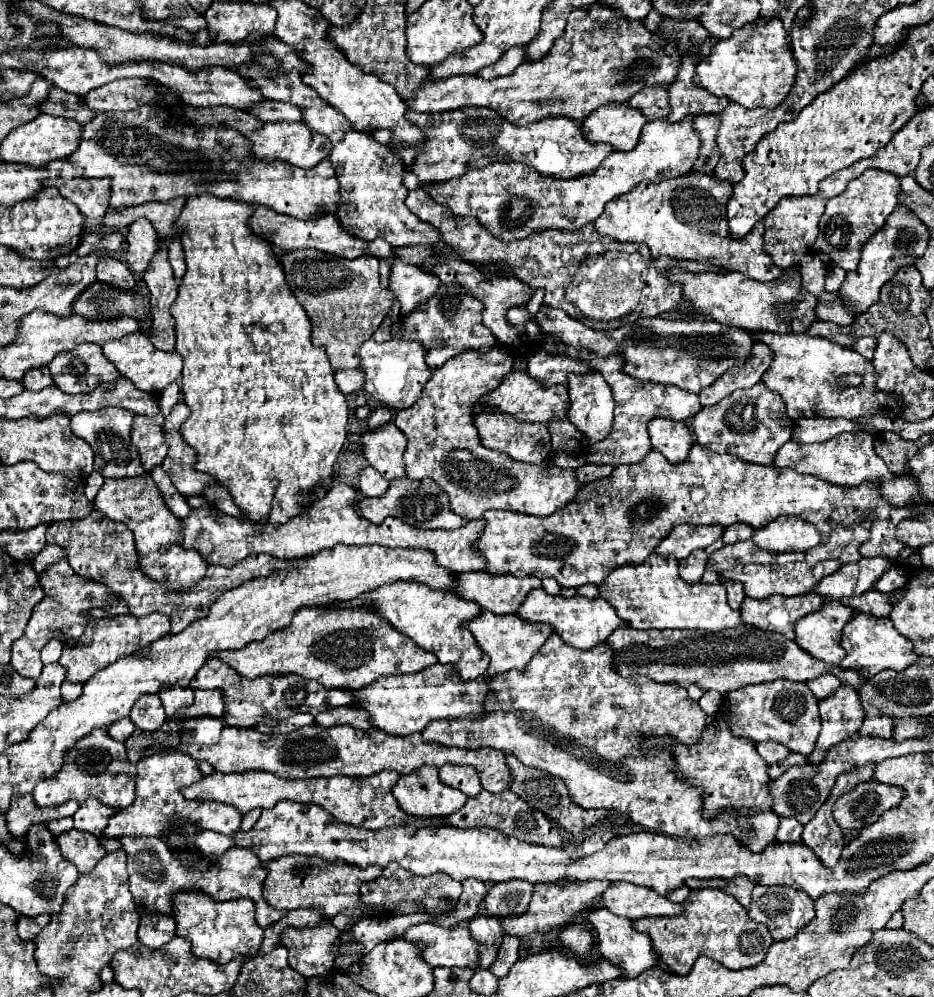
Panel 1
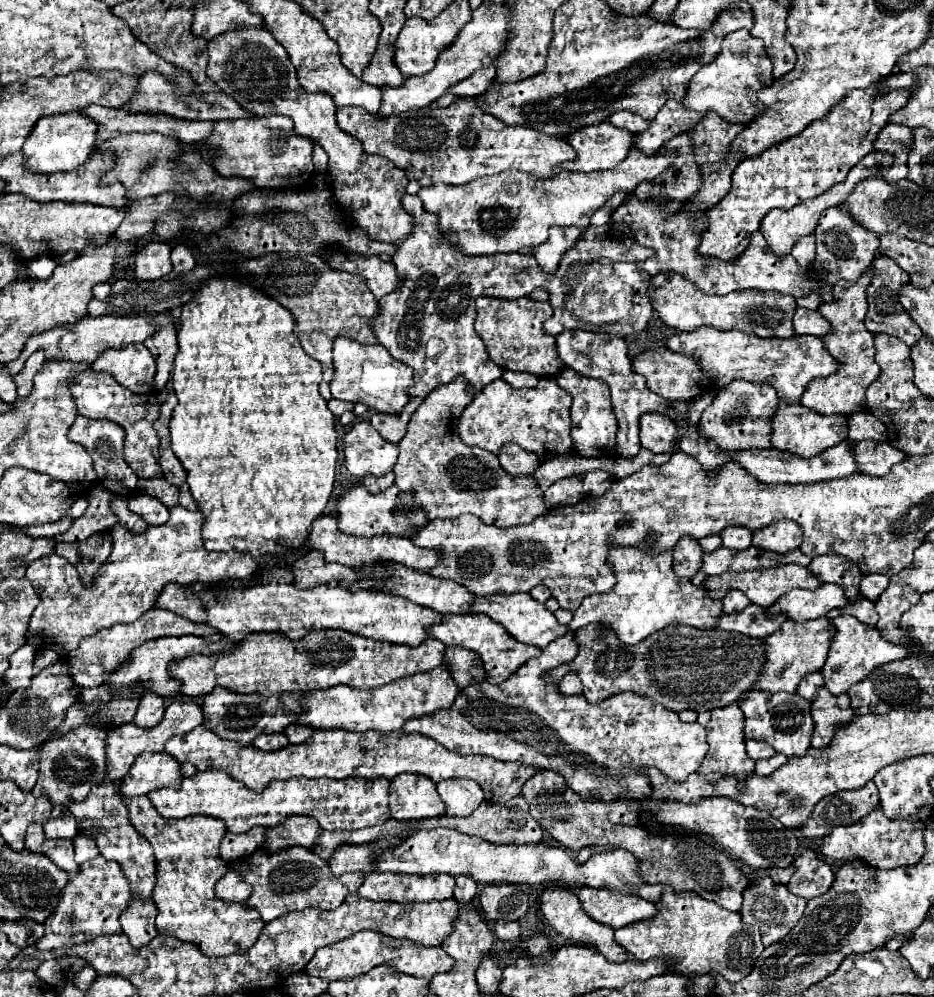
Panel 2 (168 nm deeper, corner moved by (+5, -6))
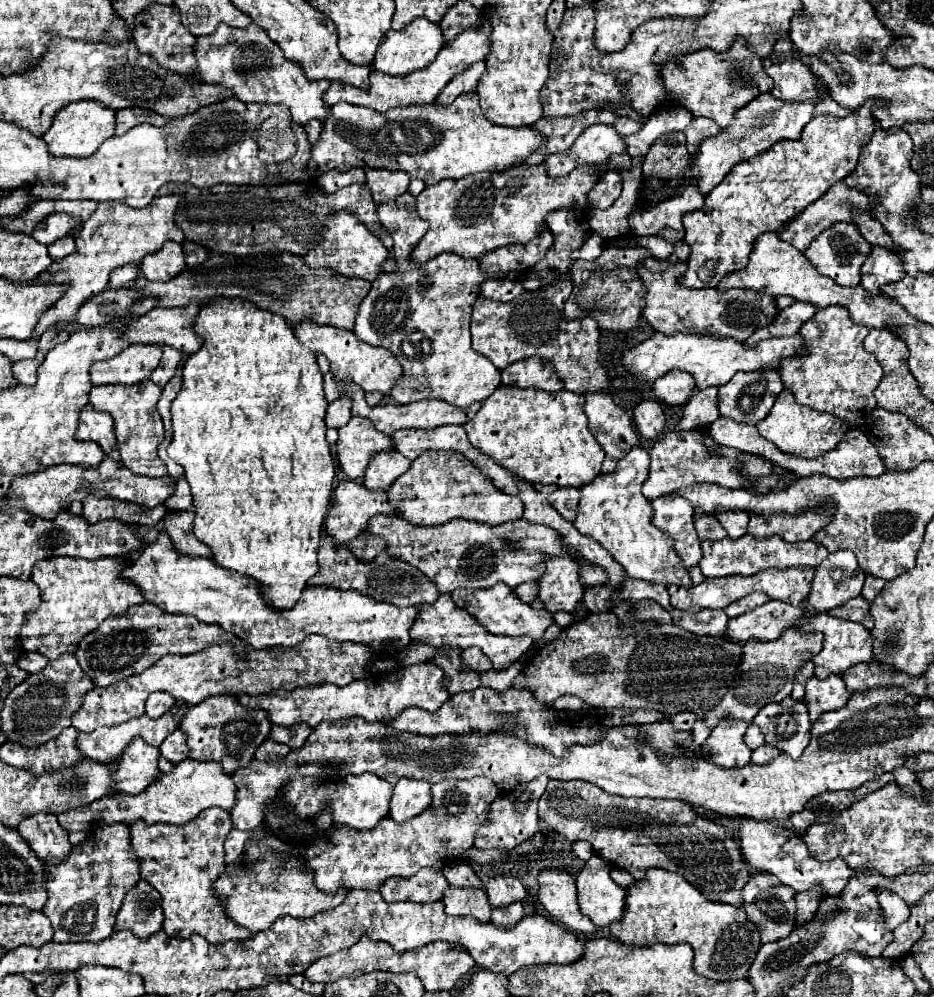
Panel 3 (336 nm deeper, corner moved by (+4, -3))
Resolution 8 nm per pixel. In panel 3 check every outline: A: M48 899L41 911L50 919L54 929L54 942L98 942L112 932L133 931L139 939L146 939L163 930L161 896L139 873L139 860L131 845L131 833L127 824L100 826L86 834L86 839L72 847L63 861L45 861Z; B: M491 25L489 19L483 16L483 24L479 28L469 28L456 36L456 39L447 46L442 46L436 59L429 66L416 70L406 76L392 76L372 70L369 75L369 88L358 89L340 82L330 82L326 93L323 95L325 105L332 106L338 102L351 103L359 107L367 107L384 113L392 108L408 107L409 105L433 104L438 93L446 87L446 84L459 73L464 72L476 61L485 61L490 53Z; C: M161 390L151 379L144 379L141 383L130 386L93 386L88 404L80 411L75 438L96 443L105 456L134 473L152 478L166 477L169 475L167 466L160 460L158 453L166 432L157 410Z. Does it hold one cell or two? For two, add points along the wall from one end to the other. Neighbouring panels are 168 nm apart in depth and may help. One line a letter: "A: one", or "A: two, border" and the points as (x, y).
A: two, border (141, 879), (125, 893), (121, 905), (115, 914), (112, 927), (114, 931)
B: one
C: two, border (89, 402), (96, 410), (105, 411), (111, 416), (116, 443), (115, 447), (120, 462)

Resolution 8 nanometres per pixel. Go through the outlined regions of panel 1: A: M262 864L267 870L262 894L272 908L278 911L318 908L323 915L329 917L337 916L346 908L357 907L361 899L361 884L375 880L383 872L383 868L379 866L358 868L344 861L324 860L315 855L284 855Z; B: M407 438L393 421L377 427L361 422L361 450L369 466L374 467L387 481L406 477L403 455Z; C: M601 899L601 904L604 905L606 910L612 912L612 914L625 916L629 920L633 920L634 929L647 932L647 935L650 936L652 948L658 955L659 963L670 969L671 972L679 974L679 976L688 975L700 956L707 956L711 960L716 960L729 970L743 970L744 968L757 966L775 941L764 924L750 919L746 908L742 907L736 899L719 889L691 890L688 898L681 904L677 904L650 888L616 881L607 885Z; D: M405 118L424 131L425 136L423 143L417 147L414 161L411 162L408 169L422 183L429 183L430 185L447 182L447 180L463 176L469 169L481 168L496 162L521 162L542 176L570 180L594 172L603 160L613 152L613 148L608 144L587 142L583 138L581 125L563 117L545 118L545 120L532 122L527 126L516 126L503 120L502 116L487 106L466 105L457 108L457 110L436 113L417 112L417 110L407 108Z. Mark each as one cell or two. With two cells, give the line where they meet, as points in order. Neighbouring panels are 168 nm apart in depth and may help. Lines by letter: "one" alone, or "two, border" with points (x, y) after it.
A: one
B: one
C: two, border (681, 903), (681, 911), (675, 915), (645, 916), (633, 921)
D: one

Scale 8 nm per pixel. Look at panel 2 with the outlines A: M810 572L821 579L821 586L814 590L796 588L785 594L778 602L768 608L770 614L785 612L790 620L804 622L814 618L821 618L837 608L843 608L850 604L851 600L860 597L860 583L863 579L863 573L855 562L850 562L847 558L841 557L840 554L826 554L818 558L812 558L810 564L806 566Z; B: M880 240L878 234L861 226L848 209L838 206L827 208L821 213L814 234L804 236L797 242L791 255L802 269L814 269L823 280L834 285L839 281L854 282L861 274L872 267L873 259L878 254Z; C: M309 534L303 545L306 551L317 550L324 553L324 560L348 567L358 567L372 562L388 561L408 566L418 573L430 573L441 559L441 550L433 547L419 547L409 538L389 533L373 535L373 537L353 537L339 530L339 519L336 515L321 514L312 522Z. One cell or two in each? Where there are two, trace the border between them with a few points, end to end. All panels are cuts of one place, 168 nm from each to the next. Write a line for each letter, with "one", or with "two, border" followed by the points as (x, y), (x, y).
A: two, border (822, 583), (840, 584), (844, 588), (846, 595), (851, 599)
B: two, border (814, 234), (815, 257), (811, 267)
C: one

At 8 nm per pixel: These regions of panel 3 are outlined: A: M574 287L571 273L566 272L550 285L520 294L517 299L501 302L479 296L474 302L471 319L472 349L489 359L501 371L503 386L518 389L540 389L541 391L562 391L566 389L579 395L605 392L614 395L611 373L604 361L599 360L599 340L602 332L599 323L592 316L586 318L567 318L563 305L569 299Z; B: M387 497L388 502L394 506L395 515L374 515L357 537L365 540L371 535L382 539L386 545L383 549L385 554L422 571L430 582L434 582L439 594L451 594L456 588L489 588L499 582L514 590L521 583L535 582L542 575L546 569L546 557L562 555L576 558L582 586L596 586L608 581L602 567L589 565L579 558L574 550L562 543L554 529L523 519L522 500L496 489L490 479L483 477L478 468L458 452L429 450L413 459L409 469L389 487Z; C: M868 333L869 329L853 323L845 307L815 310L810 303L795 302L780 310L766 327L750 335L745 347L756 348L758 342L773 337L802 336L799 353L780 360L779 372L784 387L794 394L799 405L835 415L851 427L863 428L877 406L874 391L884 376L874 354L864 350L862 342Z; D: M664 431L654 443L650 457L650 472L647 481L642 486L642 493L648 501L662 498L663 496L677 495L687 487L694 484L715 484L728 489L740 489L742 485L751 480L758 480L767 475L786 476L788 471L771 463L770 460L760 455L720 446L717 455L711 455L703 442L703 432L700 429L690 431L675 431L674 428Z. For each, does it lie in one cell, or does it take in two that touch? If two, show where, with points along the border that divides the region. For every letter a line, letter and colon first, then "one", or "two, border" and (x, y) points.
A: two, border (501, 371), (521, 358), (541, 356), (553, 365), (565, 387)
B: two, border (395, 513), (414, 525), (441, 525), (449, 520), (461, 518), (494, 525), (522, 518)
C: two, border (816, 310), (813, 316), (797, 330), (798, 333)
D: one

